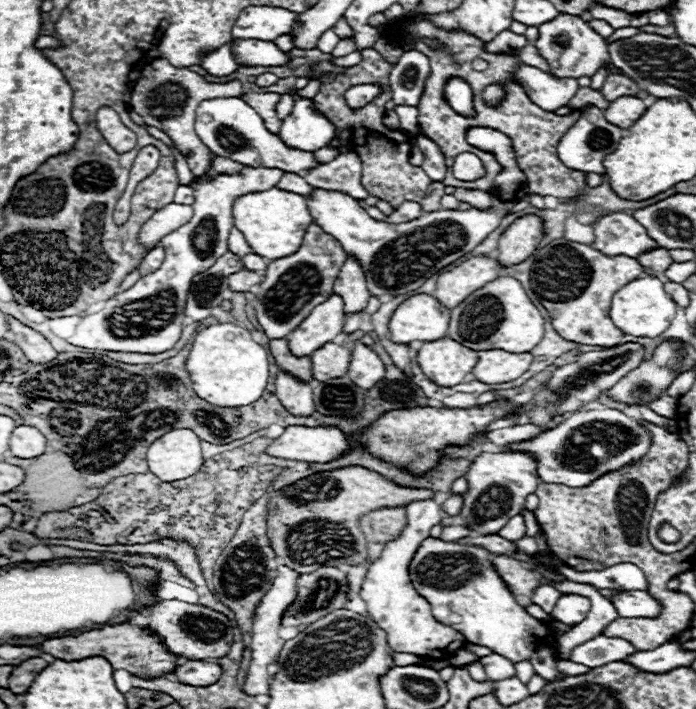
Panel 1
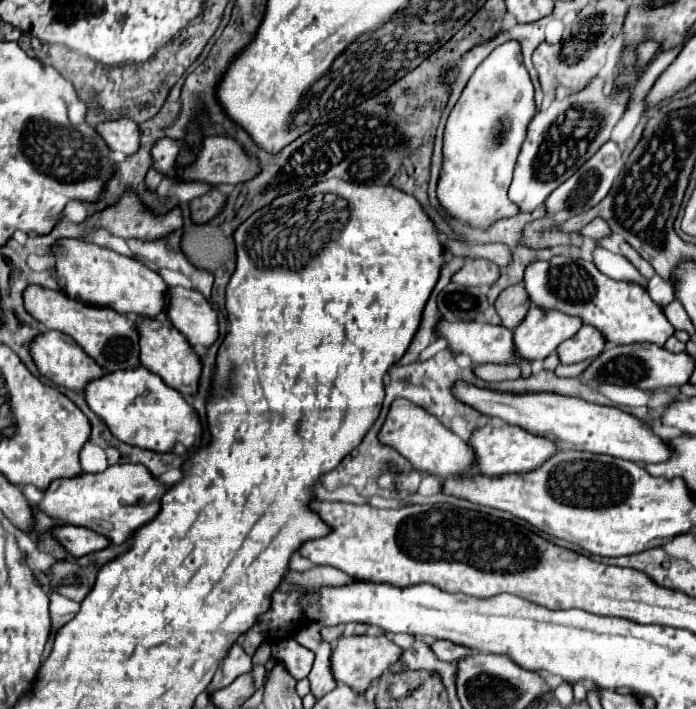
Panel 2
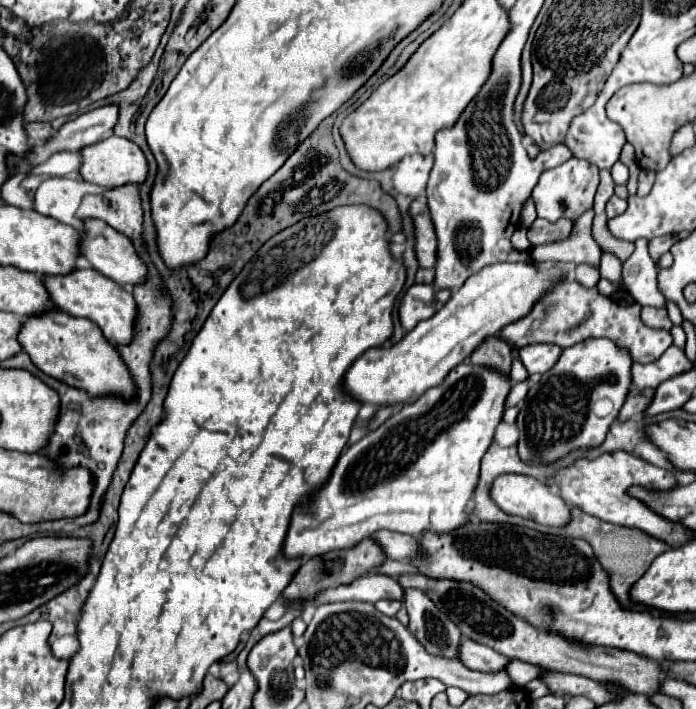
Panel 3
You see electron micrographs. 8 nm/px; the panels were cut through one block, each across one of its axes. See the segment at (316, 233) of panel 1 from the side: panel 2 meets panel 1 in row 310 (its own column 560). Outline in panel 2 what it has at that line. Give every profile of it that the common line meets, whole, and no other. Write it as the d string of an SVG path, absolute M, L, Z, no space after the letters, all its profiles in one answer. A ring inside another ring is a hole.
M570 256L532 262L526 268L524 284L534 304L546 310L558 308L564 314L580 316L584 324L598 328L610 344L652 342L656 346L664 346L664 342L674 334L674 326L668 322L664 310L652 302L646 290L632 282L610 280L592 262L574 260Z

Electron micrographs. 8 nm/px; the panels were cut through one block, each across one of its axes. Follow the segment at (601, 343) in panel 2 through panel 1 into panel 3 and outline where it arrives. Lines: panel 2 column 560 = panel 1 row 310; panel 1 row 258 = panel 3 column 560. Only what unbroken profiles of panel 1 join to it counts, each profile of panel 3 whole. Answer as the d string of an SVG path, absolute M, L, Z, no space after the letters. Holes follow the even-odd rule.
M532 344L520 350L520 358L528 374L548 372L558 362L560 354L562 354L562 348L558 348L556 344Z

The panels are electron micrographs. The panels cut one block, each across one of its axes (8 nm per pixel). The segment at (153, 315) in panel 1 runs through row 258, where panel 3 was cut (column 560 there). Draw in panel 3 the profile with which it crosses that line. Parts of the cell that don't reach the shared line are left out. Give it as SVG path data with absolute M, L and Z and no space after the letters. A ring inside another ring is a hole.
M570 158L564 164L542 172L538 178L538 184L532 190L532 200L536 204L538 218L550 220L550 222L556 222L558 218L576 220L582 212L586 212L594 204L594 194L600 182L598 172L600 170L594 164L578 158Z

